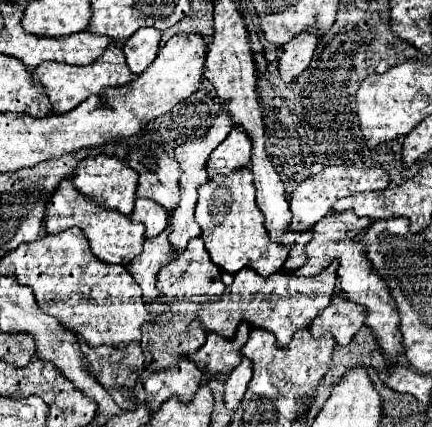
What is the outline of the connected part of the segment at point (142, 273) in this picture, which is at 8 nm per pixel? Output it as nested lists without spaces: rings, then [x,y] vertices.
[[[168,222],[166,230],[162,234],[154,236],[154,238],[148,238],[144,242],[144,250],[128,266],[128,272],[134,276],[134,280],[142,288],[142,292],[148,292],[148,296],[146,296],[148,300],[156,296],[154,292],[158,292],[156,290],[158,270],[178,256],[178,250],[168,240],[170,232],[172,230],[170,230],[170,222]]]

